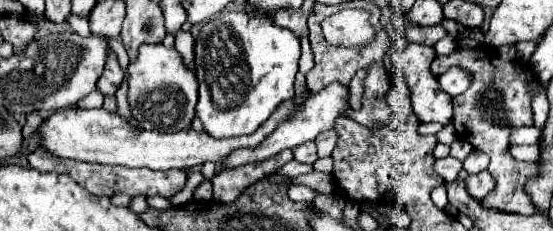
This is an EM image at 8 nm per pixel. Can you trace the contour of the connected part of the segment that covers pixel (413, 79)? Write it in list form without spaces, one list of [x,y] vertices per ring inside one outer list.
[[[388,20],[385,29],[389,33],[392,40],[392,82],[396,82],[398,78],[404,78],[404,82],[410,88],[410,100],[412,100],[412,108],[418,116],[420,122],[440,122],[440,124],[448,124],[452,120],[452,96],[448,96],[440,84],[438,78],[430,72],[430,65],[434,60],[435,50],[433,47],[426,45],[411,43],[405,46],[405,39],[397,38],[397,33],[391,27]]]

